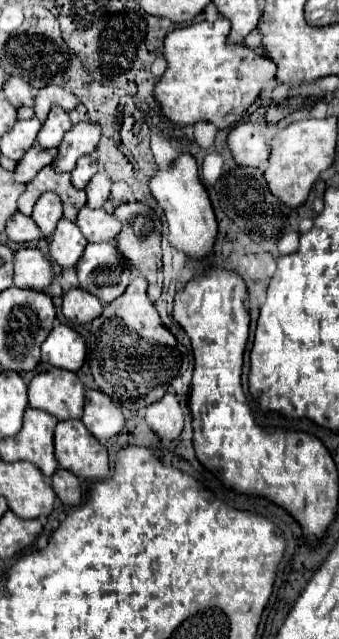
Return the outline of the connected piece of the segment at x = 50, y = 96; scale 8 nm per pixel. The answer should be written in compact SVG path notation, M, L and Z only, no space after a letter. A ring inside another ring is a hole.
M58 85L44 87L44 89L40 89L40 91L36 93L36 97L34 97L34 113L36 113L36 117L38 117L40 121L46 119L48 111L50 111L54 105L62 107L64 111L72 111L72 109L78 105L78 99L76 99L70 91L66 91L64 87L58 87Z

